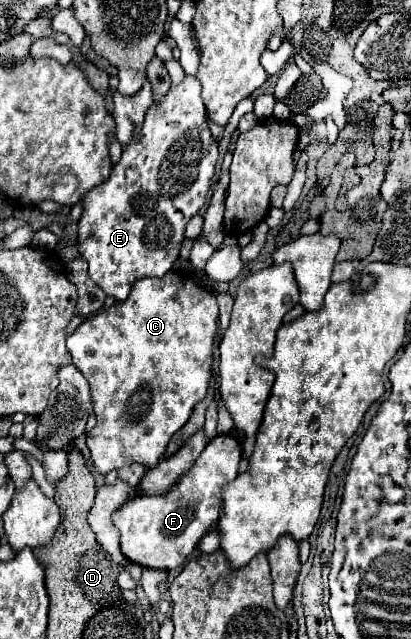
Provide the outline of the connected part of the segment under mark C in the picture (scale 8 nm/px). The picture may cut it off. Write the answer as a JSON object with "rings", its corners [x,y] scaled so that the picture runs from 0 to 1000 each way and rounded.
{"rings":[[[411,424],[392,437],[333,437],[304,471],[280,471],[270,480],[212,496],[182,521],[163,527],[178,571],[217,596],[231,631],[236,665],[212,684],[226,734],[260,743],[314,725],[343,725],[358,734],[387,725],[421,678],[455,662],[470,637],[504,618],[528,515],[533,484],[523,462],[489,452],[474,440],[455,440],[440,427]]]}

